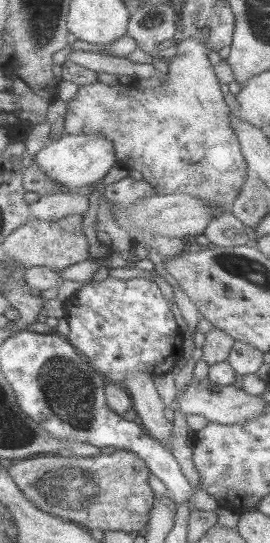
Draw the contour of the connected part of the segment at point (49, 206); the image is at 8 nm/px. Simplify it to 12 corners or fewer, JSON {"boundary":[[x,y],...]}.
{"boundary":[[53,194],[31,204],[48,222],[87,214],[90,196]]}

